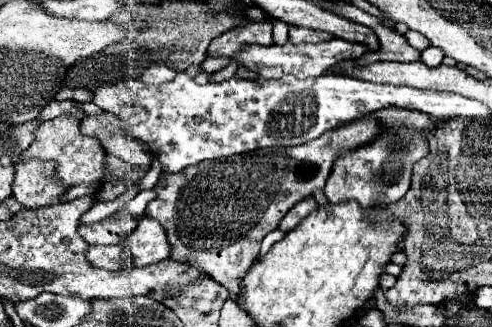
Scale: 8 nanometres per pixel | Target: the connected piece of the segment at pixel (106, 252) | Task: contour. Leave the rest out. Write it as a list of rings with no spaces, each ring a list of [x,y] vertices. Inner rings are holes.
[[[111,245],[111,247],[89,247],[85,251],[87,259],[91,265],[101,267],[101,269],[111,269],[117,271],[121,269],[121,261],[119,261],[119,247]]]

